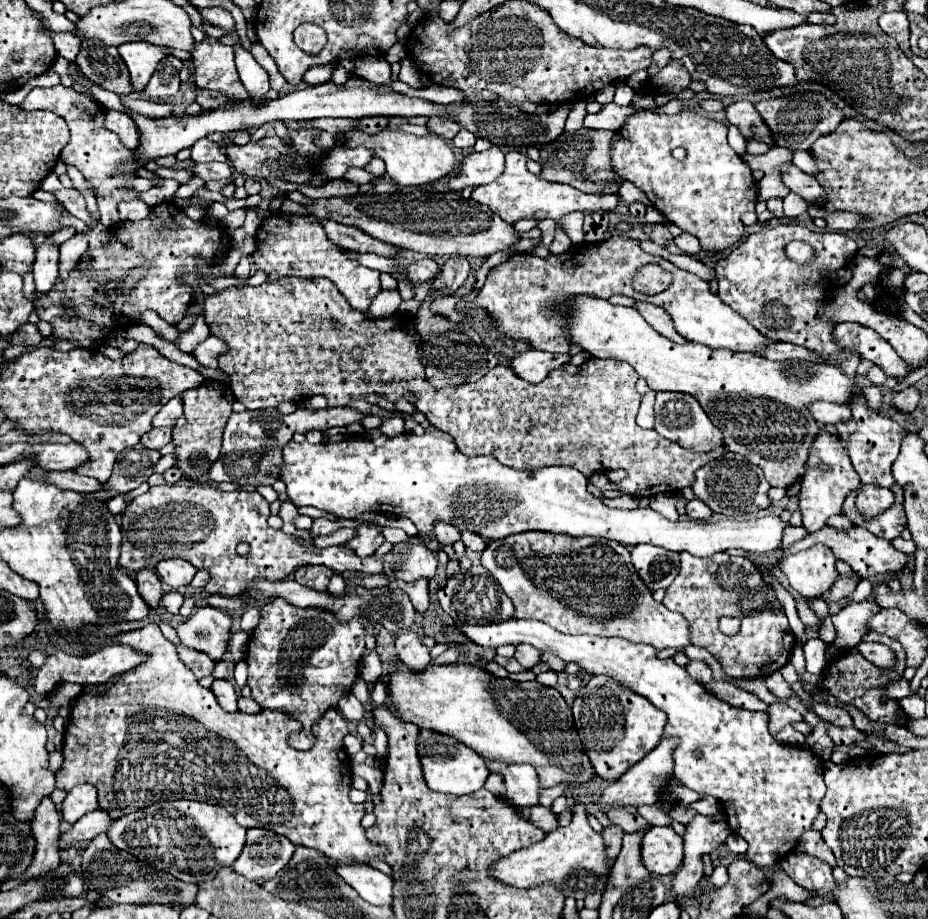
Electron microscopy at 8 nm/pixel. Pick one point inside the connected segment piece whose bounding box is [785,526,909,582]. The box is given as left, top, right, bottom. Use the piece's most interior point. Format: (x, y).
(871, 557)

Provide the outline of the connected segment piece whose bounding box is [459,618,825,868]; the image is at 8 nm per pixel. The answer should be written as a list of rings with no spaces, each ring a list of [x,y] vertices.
[[[511,618],[511,620],[505,620],[505,622],[497,622],[497,624],[487,624],[487,626],[469,626],[469,624],[459,624],[459,628],[461,628],[461,632],[463,632],[469,640],[473,640],[475,644],[479,644],[479,646],[483,646],[483,648],[499,648],[499,646],[503,646],[503,644],[513,644],[513,646],[519,646],[519,644],[531,644],[531,646],[535,646],[535,648],[541,650],[541,652],[553,652],[553,654],[557,654],[563,662],[575,662],[575,664],[579,664],[587,674],[605,674],[605,676],[611,676],[613,680],[617,680],[617,682],[623,684],[625,688],[629,688],[629,690],[633,690],[633,692],[645,696],[653,706],[657,706],[659,710],[663,710],[663,712],[667,714],[667,718],[669,718],[663,736],[677,736],[677,738],[681,740],[679,746],[677,746],[677,750],[675,750],[675,754],[673,754],[673,760],[675,760],[675,778],[679,778],[687,788],[699,792],[701,796],[711,794],[711,796],[715,796],[715,798],[721,802],[721,810],[723,810],[723,814],[725,814],[725,818],[727,818],[729,828],[733,830],[733,834],[741,836],[741,838],[749,844],[749,850],[745,852],[745,858],[751,860],[755,866],[759,866],[759,868],[771,868],[771,866],[775,866],[783,856],[787,856],[787,854],[797,846],[799,838],[801,838],[807,830],[811,830],[813,820],[815,820],[815,816],[819,814],[819,802],[821,802],[823,792],[825,792],[825,782],[823,782],[823,760],[821,760],[819,756],[815,756],[811,750],[803,748],[803,746],[779,744],[779,742],[769,734],[769,730],[767,730],[767,722],[769,722],[767,712],[747,712],[747,710],[743,710],[743,708],[735,708],[735,706],[731,706],[731,704],[727,704],[727,702],[719,702],[713,694],[709,694],[709,692],[705,690],[703,684],[699,684],[697,680],[693,680],[693,678],[687,674],[687,670],[685,670],[683,666],[677,666],[671,658],[667,658],[667,660],[659,660],[657,654],[655,654],[655,648],[653,648],[653,646],[647,646],[647,644],[633,644],[633,642],[627,642],[627,640],[623,640],[623,638],[567,636],[567,634],[559,634],[555,628],[551,628],[551,626],[547,626],[547,624],[539,622],[539,620],[515,620],[515,618]]]

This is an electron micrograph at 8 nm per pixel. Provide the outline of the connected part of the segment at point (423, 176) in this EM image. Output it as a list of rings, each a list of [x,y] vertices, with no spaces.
[[[381,130],[375,136],[369,136],[363,132],[349,132],[345,134],[345,140],[347,140],[347,146],[351,148],[355,146],[371,148],[375,156],[387,164],[387,176],[399,186],[425,186],[425,184],[437,182],[447,174],[451,174],[457,166],[457,158],[451,146],[437,134],[417,138],[413,134],[399,132],[399,130]]]

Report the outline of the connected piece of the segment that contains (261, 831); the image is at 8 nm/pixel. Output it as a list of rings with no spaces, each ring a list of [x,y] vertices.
[[[249,828],[247,844],[231,868],[237,874],[263,884],[287,866],[293,852],[295,846],[287,838],[265,828]]]

